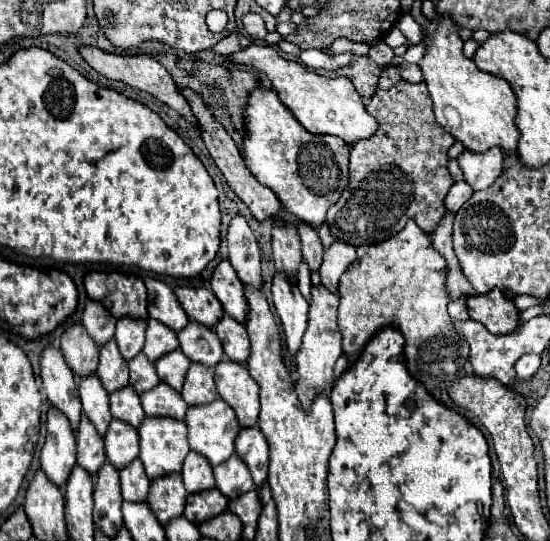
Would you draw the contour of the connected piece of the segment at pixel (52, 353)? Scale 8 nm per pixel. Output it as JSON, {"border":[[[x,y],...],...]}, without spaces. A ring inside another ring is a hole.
{"border":[[[48,346],[42,352],[40,378],[42,378],[42,386],[46,390],[48,402],[56,410],[60,410],[70,420],[72,430],[78,432],[82,404],[78,398],[78,388],[74,384],[74,374],[72,374],[72,370],[68,370],[68,364],[64,362],[58,348]]]}

